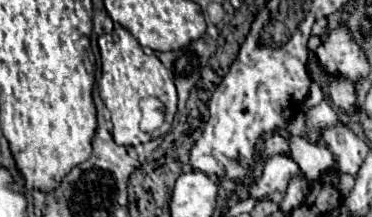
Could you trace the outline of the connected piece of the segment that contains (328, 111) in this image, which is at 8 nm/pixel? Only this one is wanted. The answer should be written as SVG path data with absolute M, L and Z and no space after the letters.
M318 104L318 106L314 106L308 112L308 120L306 120L308 140L312 140L316 144L322 144L318 130L326 128L326 126L334 126L334 124L340 124L340 120L338 120L338 116L336 116L336 112L332 110L330 104Z

